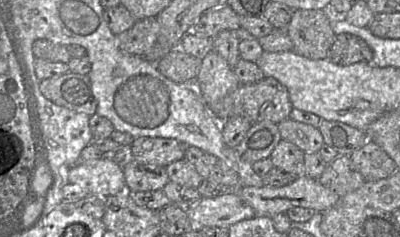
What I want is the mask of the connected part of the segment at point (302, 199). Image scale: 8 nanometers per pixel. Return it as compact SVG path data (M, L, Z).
M306 175L279 188L244 186L239 196L253 208L256 216L273 217L294 207L323 213L340 203L340 196Z

